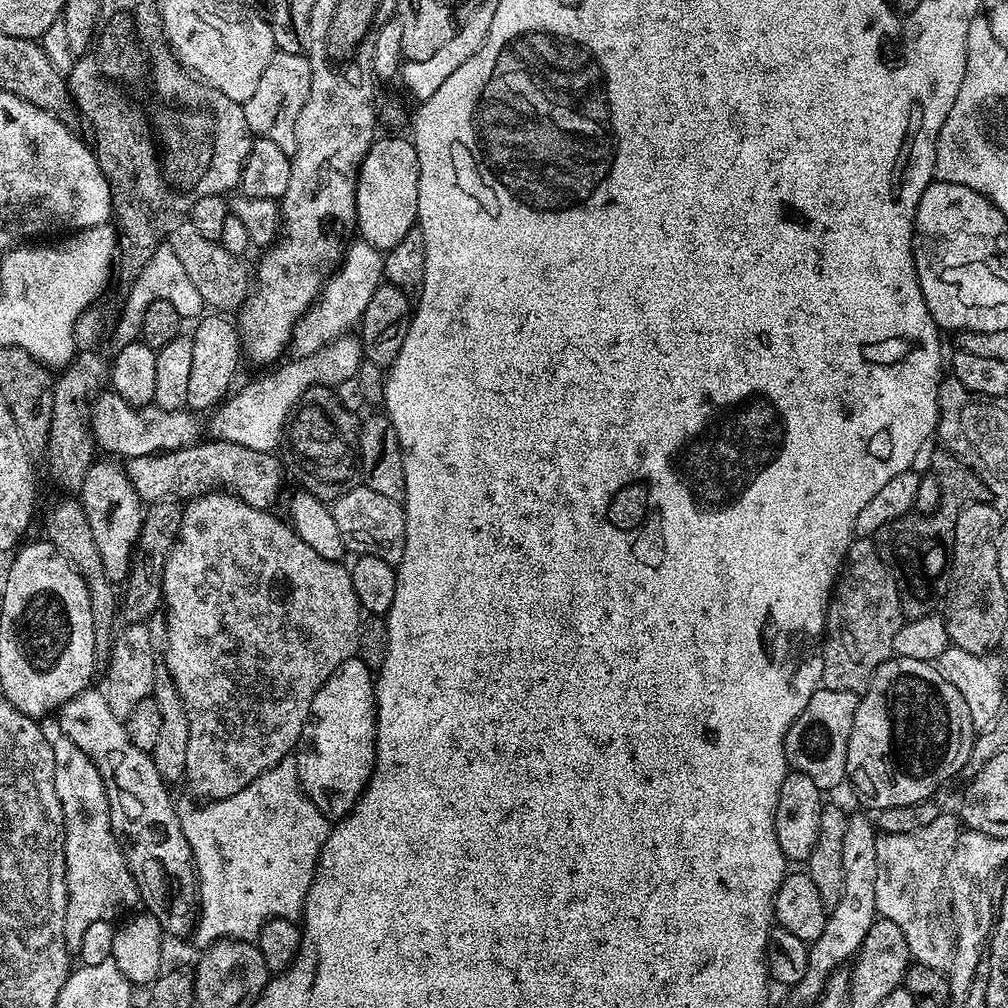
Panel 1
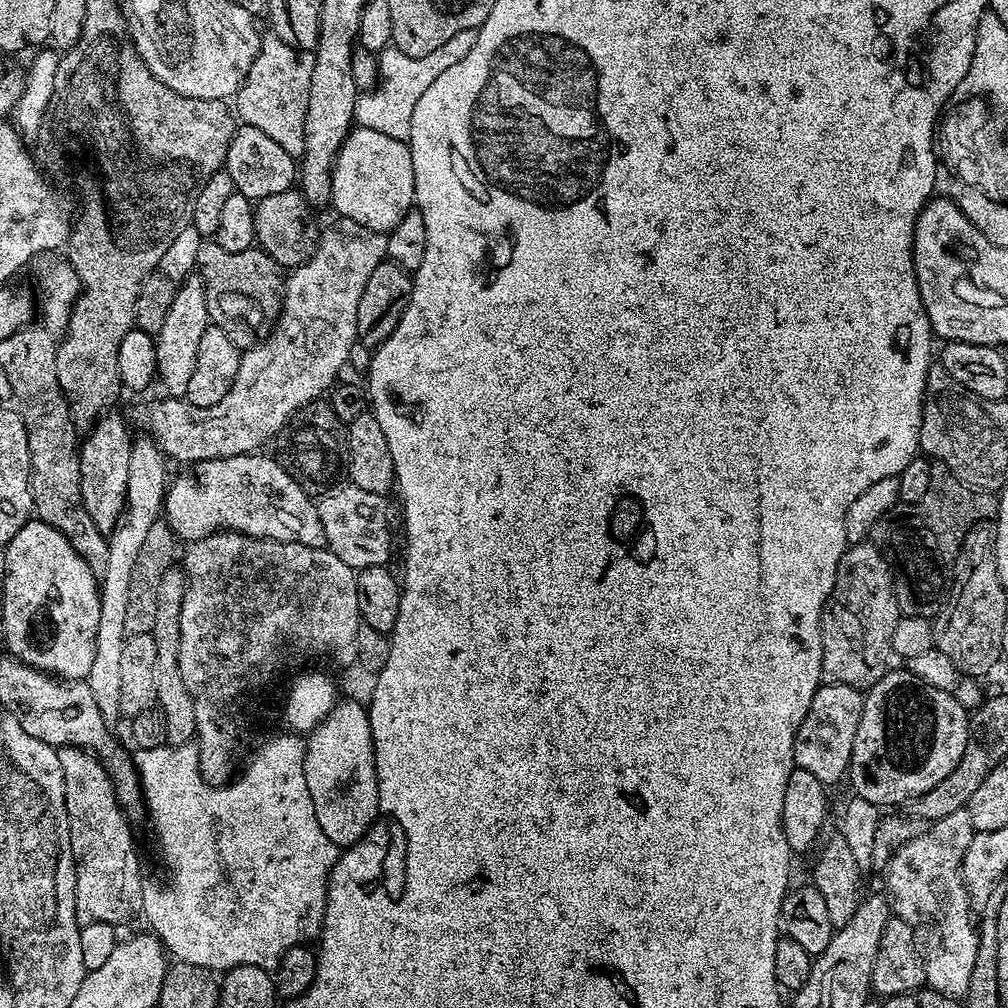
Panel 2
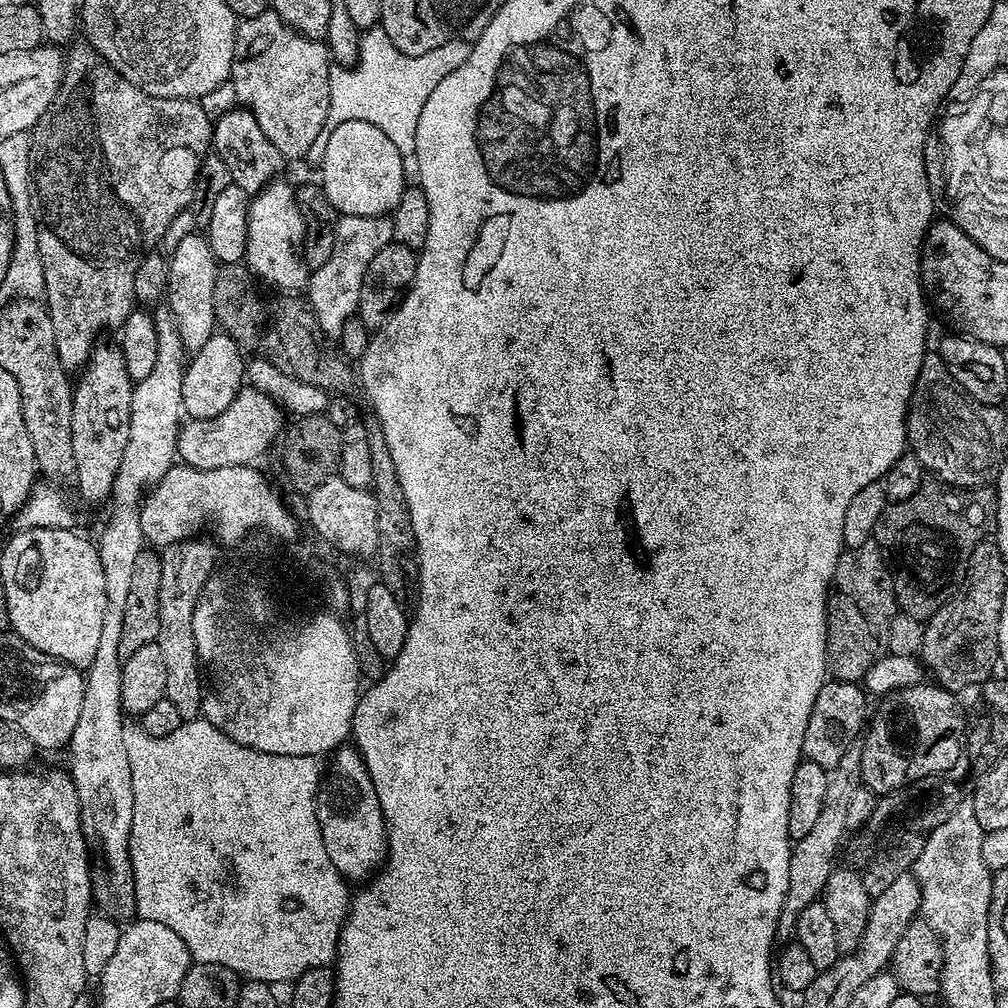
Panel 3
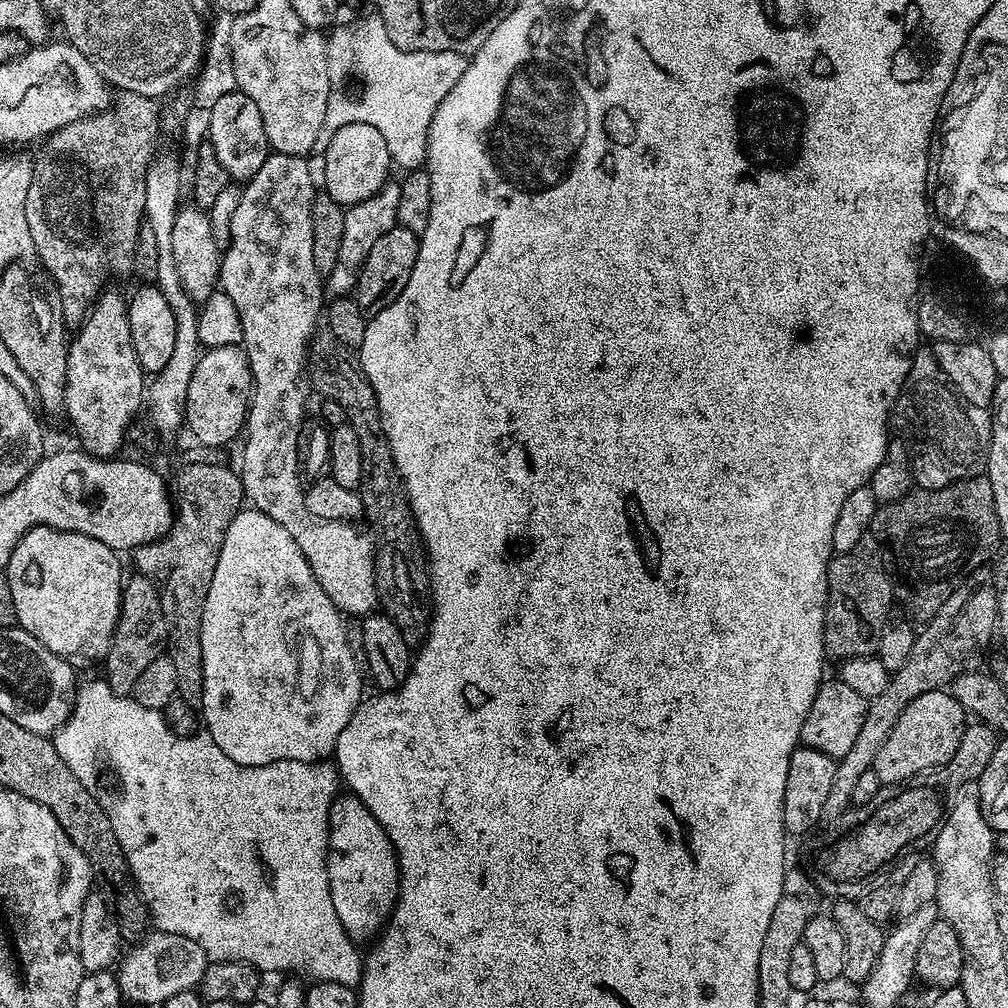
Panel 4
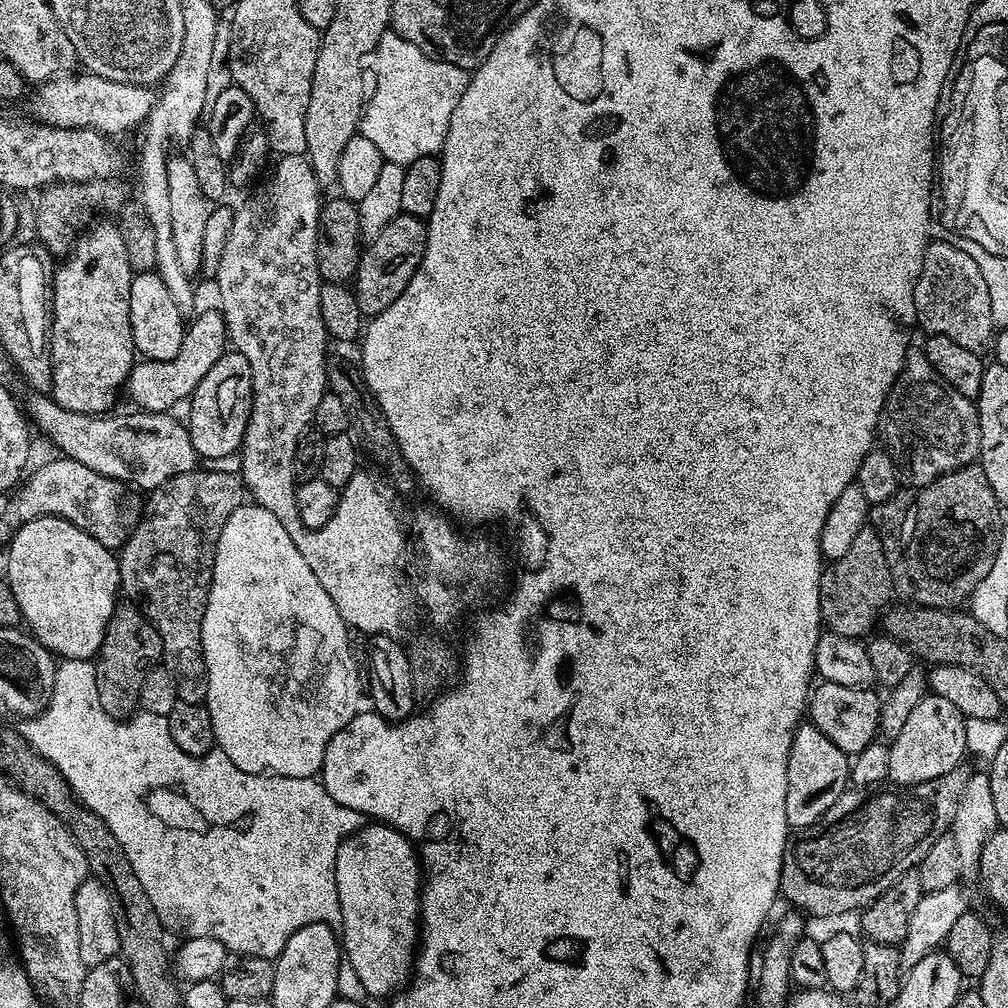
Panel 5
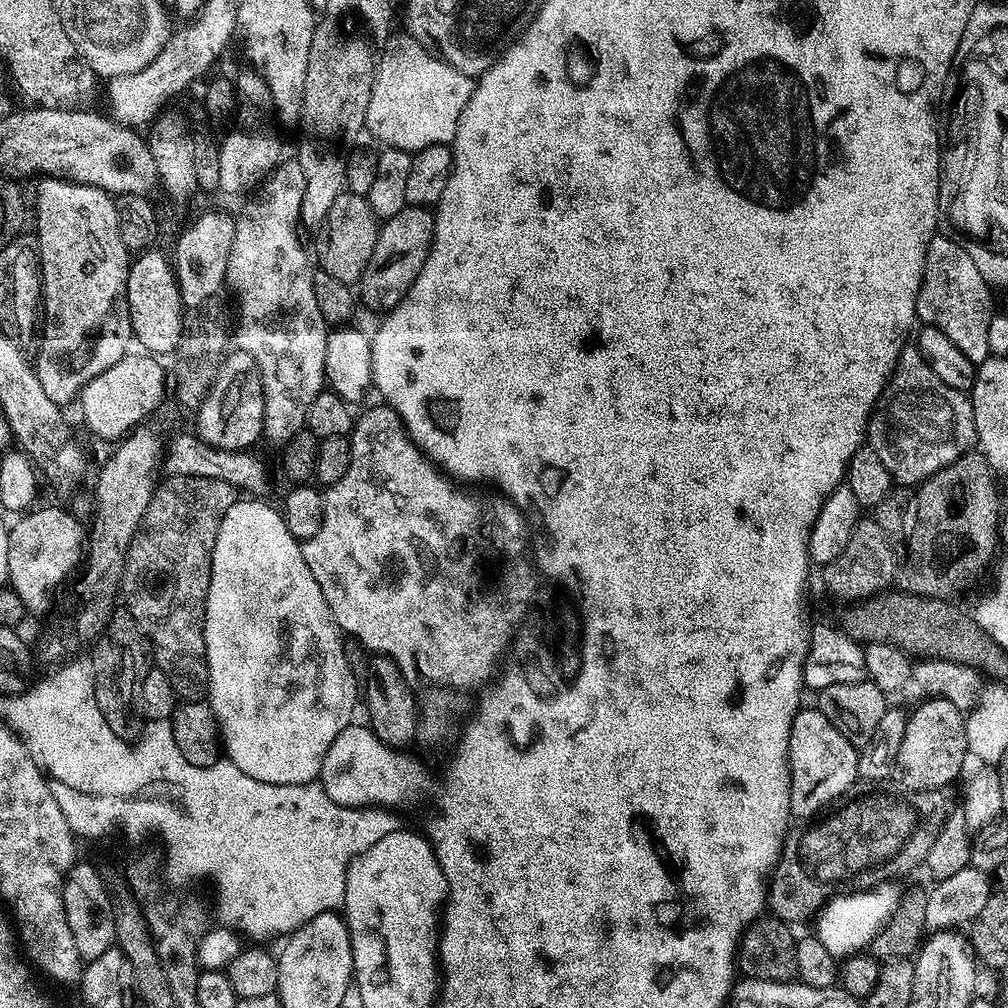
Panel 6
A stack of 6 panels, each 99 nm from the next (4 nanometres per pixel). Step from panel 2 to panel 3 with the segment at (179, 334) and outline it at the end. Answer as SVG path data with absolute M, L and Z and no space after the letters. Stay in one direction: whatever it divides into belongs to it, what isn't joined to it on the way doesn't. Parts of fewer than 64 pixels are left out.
M203 235L184 236L182 242L174 246L176 253L168 260L169 282L166 293L168 309L178 322L178 334L182 334L182 346L185 353L202 350L212 333L217 331L216 318L216 268L218 261Z

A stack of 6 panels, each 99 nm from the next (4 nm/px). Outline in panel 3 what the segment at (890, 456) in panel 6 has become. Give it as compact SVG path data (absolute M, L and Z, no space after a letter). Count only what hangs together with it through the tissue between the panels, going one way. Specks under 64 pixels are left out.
M938 354L925 355L922 366L918 370L918 378L914 382L912 397L908 403L908 443L911 455L918 458L925 473L932 472L937 481L953 488L982 488L993 483L1000 471L1000 460L1006 455L1004 448L1004 416L1001 409L994 404L983 404L966 395L956 387L952 376L946 370L942 358Z

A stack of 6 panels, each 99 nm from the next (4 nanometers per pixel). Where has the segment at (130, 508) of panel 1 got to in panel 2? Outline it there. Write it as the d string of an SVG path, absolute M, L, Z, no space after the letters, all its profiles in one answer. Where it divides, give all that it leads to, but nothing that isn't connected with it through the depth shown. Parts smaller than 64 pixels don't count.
M112 415L101 416L79 445L82 502L86 502L90 518L94 518L94 526L105 534L111 534L124 515L126 481L130 478L130 450L134 443L134 436L128 433L127 422Z

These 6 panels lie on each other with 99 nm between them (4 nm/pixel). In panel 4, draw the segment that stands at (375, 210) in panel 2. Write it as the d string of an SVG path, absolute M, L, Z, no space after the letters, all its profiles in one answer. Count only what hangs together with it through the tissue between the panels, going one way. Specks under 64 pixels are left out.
M347 124L342 126L338 131L331 133L327 137L328 145L324 148L324 184L323 191L334 198L342 206L351 206L358 202L366 202L382 185L389 183L388 168L393 167L390 158L390 150L386 150L386 141L383 140L382 134L374 130L374 126L365 124Z

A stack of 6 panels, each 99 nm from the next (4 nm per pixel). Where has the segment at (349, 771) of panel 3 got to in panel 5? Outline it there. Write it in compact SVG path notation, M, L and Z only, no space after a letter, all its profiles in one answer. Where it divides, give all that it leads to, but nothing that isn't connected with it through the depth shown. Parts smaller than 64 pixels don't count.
M379 822L371 823L370 826L365 832L356 830L344 839L340 844L340 854L336 857L336 885L338 886L338 894L340 895L340 919L338 921L338 928L341 928L339 928L339 931L342 933L342 948L346 953L347 964L354 966L354 974L358 974L358 978L364 984L364 991L368 994L372 994L372 992L392 991L396 984L402 980L404 960L411 961L413 959L414 932L412 936L412 920L414 924L414 914L420 911L420 893L422 888L422 868L418 863L417 857L414 855L412 842L406 839L404 833L389 830Z

